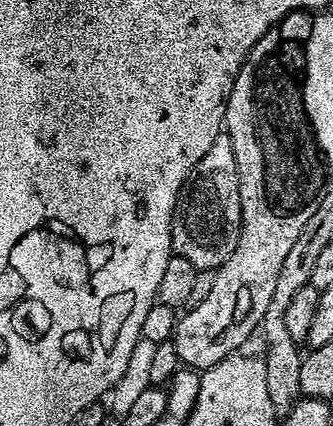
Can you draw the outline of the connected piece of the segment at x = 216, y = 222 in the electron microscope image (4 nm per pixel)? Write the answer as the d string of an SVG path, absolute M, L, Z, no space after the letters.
M223 134L212 142L208 154L196 162L182 183L170 227L170 247L173 255L188 258L188 262L199 270L217 270L230 257L232 250L236 250L241 229L240 178L236 174L236 154L229 136Z

